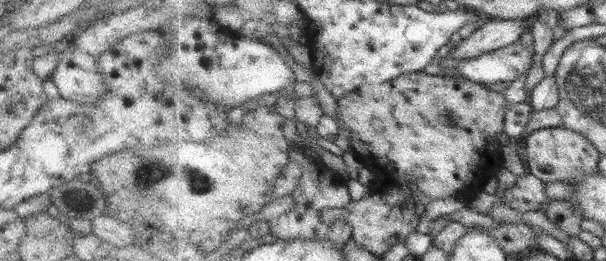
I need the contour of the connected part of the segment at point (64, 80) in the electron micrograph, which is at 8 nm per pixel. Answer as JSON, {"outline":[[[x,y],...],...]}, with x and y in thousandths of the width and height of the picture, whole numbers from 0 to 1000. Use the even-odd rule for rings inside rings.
{"outline":[[[114,157],[99,180],[94,222],[97,241],[84,280],[84,307],[96,333],[101,372],[134,402],[157,402],[177,356],[158,222],[144,195]]]}

